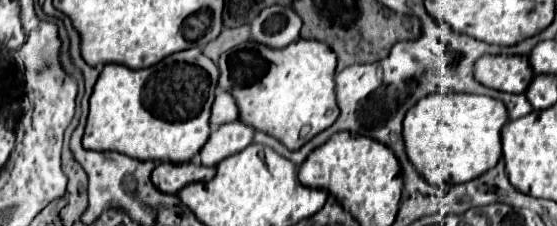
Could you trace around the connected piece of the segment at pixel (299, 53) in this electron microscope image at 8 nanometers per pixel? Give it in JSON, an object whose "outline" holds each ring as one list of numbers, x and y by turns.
{"outline":[[297,40,285,48,267,48,259,42,243,42,237,48,231,48,223,56,223,66,219,58,221,78,219,86,231,92,239,106,239,120,251,124,255,130,275,136,291,150,299,150,307,140,327,130,339,116,337,96,335,96,335,74,337,74,337,56,335,52,319,40]]}

